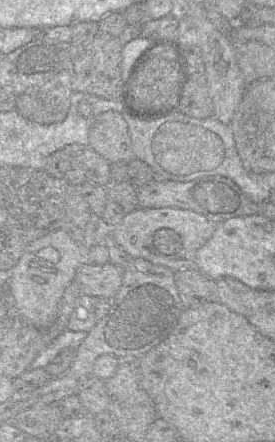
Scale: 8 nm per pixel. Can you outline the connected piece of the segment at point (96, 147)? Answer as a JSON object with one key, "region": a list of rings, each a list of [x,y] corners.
{"region":[[[106,111],[95,117],[89,129],[88,146],[110,163],[135,159],[128,125],[117,111]]]}

